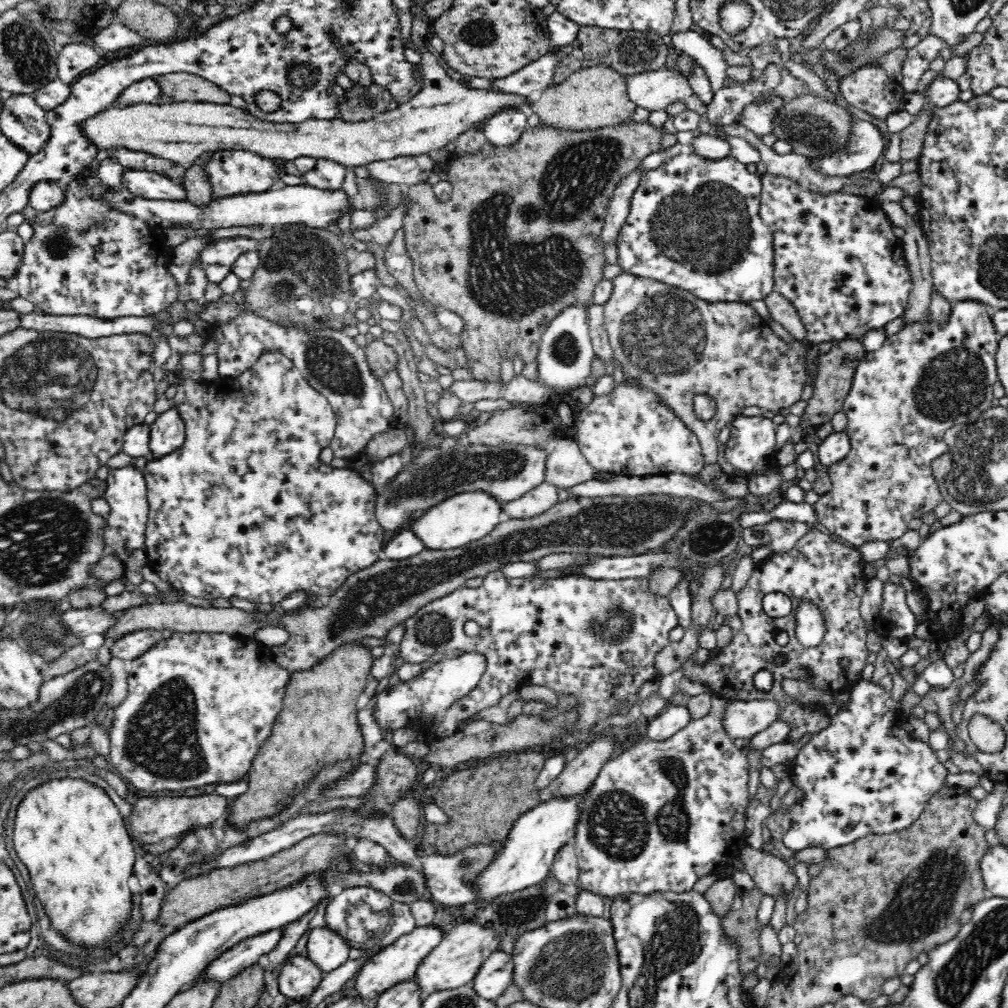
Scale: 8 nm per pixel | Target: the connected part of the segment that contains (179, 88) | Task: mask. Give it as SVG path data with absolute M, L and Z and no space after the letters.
M172 72L153 78L160 89L160 97L172 98L177 102L210 102L229 104L231 95L220 86L214 85L190 72Z

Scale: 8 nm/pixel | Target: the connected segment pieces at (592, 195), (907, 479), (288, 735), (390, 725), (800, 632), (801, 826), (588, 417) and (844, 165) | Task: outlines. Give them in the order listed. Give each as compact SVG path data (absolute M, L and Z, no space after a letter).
M624 123L616 126L606 126L596 130L556 130L545 125L536 128L524 129L518 142L512 146L493 146L492 142L486 142L476 154L455 153L455 159L450 166L445 178L452 185L452 193L448 198L436 197L432 186L428 181L409 185L407 212L403 219L403 231L405 234L405 247L413 262L413 277L420 294L436 306L442 306L464 319L464 332L460 337L464 339L464 349L473 360L468 368L472 376L478 381L500 381L500 364L502 358L514 359L514 355L520 355L524 363L532 362L539 354L542 334L548 330L550 322L554 320L567 306L575 302L593 304L594 287L603 277L602 268L606 264L603 249L599 245L599 236L604 226L604 218L608 213L608 206L612 202L614 190L625 176L639 168L642 160L649 154L658 152L661 146L662 129L645 123Z
M960 299L952 302L944 322L936 321L931 314L929 319L906 320L900 332L886 336L878 350L866 353L860 360L843 402L851 449L844 460L826 468L832 486L814 504L823 530L858 547L900 538L909 530L910 520L922 518L942 500L954 509L948 502L953 496L943 484L953 469L944 436L952 426L980 418L979 414L984 414L994 402L994 383L999 381L996 354L1001 336L992 321L992 312L993 308L984 301Z
M353 642L342 645L314 668L291 673L280 714L276 716L270 736L260 746L246 774L248 788L230 804L230 814L226 816L226 823L231 828L237 832L244 832L250 824L280 814L284 808L294 804L294 798L302 790L306 790L308 784L324 768L336 762L353 762L360 758L365 744L357 721L356 704L371 676L370 668L374 658L369 644L370 642Z
M476 650L463 651L463 654L454 658L436 658L428 670L410 678L400 680L394 686L386 685L384 690L377 694L376 706L372 711L374 724L382 734L396 732L400 728L410 728L418 736L424 736L426 745L431 745L438 736L438 722L455 703L462 701L468 694L476 690L486 672L486 655Z
M800 600L795 613L796 639L805 647L818 646L827 634L824 611L812 600Z
M858 679L852 686L850 692L850 698L848 706L845 709L840 709L834 716L830 717L831 721L829 725L812 734L812 740L798 752L791 761L791 774L789 775L789 785L794 785L800 790L800 800L794 805L790 806L784 813L781 820L782 836L784 845L793 851L806 850L812 846L820 846L825 849L831 849L838 846L844 846L852 842L857 842L862 838L870 837L871 834L888 834L900 832L910 826L924 810L924 807L928 804L928 801L942 788L944 779L948 774L948 770L944 767L938 756L934 753L934 750L928 746L927 742L922 742L918 738L910 738L908 730L904 728L904 724L908 722L908 718L904 718L901 708L898 708L900 704L895 702L891 692L884 690L882 686L876 685L871 681Z
M624 378L616 388L602 396L593 395L592 400L579 412L578 434L571 432L571 438L577 440L585 460L596 473L614 473L621 476L652 476L655 474L682 473L698 476L704 468L705 460L700 441L694 431L682 421L680 415L660 397L652 387Z
M857 122L852 135L851 142L842 153L811 162L824 173L854 175L858 179L884 154L889 141L882 134L880 126L872 122Z

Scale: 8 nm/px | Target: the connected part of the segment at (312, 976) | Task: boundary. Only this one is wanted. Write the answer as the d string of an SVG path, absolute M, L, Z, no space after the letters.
M294 954L282 965L277 982L282 994L304 1000L320 986L324 972L306 954Z

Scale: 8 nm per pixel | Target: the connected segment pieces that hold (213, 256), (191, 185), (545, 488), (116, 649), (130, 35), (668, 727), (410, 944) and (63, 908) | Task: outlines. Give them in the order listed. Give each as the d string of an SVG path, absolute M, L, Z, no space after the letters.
M249 237L220 238L201 252L199 260L202 260L204 265L220 264L230 268L244 251L256 249L255 244L255 240Z
M205 152L196 158L196 162L186 169L186 172L183 179L183 185L187 191L187 199L191 203L196 204L197 206L205 206L211 200L212 195L212 186L208 182L208 178L204 176L204 170L202 166L206 164L206 160L210 160L210 156L214 154L213 152Z
M541 482L524 496L501 502L501 511L511 519L527 519L546 512L558 502L558 487L549 482Z
M134 630L134 632L128 632L122 638L114 640L108 645L112 656L129 663L150 650L162 639L161 630Z
M109 24L106 28L100 29L92 40L96 48L100 52L109 51L116 52L116 50L130 50L132 52L138 51L138 48L143 48L144 37L140 36L134 29L125 26L124 24Z
M686 704L667 706L657 717L650 719L643 736L652 739L667 739L692 720L692 713Z
M434 921L429 925L417 926L414 930L408 931L408 934L399 936L394 942L370 956L369 960L360 968L355 980L353 994L362 998L373 998L394 983L404 979L414 979L420 962L423 962L424 958L442 942L445 933L445 927Z
M83 778L44 782L30 790L20 802L13 832L13 844L20 863L57 934L80 948L114 948L124 936L124 926L132 918L134 902L128 878L134 876L136 852L124 818L107 793Z

